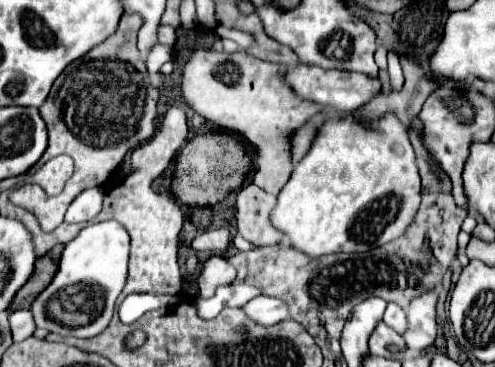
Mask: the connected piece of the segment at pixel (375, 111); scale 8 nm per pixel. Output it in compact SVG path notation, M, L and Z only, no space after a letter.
M401 59L401 65L403 65L403 73L405 73L403 89L399 93L391 91L391 95L387 95L387 97L377 95L375 99L365 103L357 111L351 111L353 117L359 115L361 119L377 121L377 119L381 119L381 115L393 113L403 125L409 125L409 121L421 111L427 95L433 89L437 89L439 85L429 81L413 61Z

